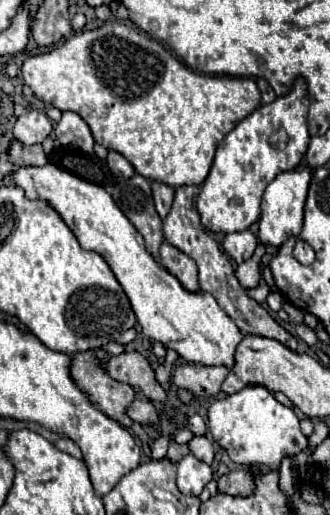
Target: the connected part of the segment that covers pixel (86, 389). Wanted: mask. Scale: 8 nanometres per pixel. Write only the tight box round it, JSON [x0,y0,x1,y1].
[70,351,136,429]

